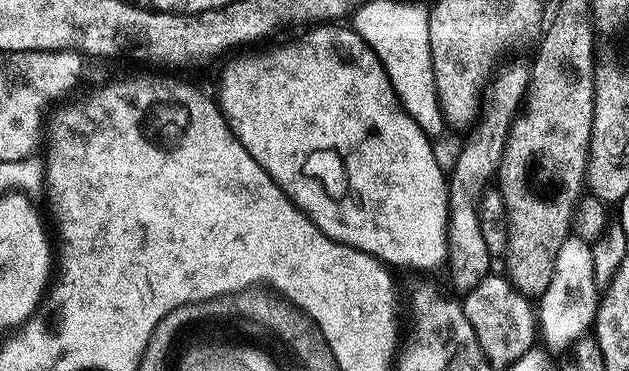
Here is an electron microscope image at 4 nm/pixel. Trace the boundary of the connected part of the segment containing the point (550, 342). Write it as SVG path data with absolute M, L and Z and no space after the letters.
M571 234L563 242L563 246L559 246L559 254L555 258L555 270L551 274L551 286L547 286L547 290L539 298L539 332L543 340L545 336L544 347L549 350L568 349L578 337L588 333L594 327L598 303L599 289L595 282L593 250L590 241Z

